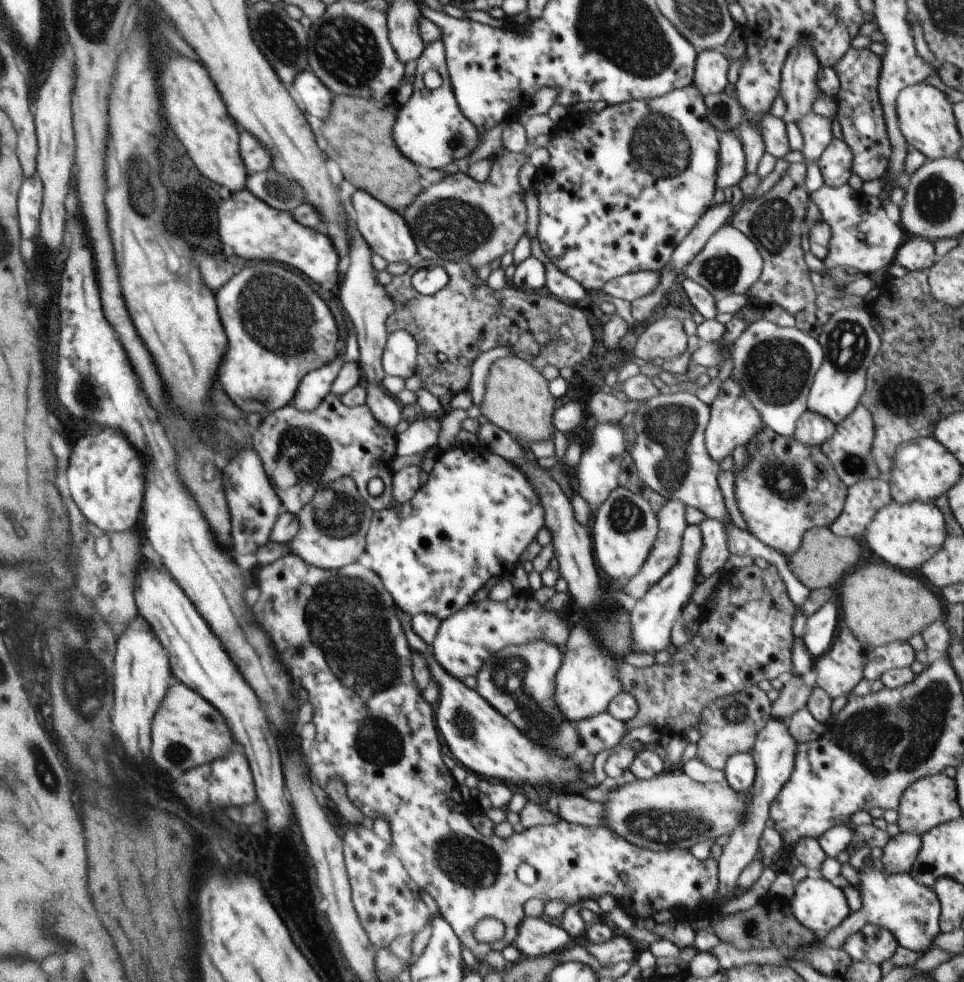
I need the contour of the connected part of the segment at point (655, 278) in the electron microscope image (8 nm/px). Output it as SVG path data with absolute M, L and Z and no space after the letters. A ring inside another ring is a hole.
M638 271L609 280L601 290L614 298L632 302L637 298L652 294L660 282L660 271Z

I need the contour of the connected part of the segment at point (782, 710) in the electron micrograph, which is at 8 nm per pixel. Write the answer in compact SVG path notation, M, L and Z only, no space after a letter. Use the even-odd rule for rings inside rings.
M792 675L791 680L781 688L780 696L770 704L771 718L789 720L794 713L806 707L812 690L800 676Z

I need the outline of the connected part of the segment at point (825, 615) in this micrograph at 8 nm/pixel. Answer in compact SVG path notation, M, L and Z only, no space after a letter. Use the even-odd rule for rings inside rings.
M829 600L806 621L806 633L801 638L810 656L816 660L832 648L838 630L840 608L836 601Z

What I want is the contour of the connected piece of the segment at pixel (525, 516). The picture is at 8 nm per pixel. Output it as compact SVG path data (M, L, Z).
M452 447L439 452L436 456L434 467L429 473L429 481L422 485L408 502L404 504L398 502L395 507L390 506L374 512L365 536L365 552L372 557L372 570L380 576L400 612L404 612L404 614L408 614L411 617L420 613L431 614L443 621L472 602L474 594L484 587L490 578L497 575L500 576L500 574L510 576L512 566L520 563L518 557L528 548L528 544L536 539L536 534L544 526L545 512L539 499L539 494L535 491L534 485L529 481L524 471L521 471L514 463L508 462L504 457L490 451L488 454L478 454L478 452Z

